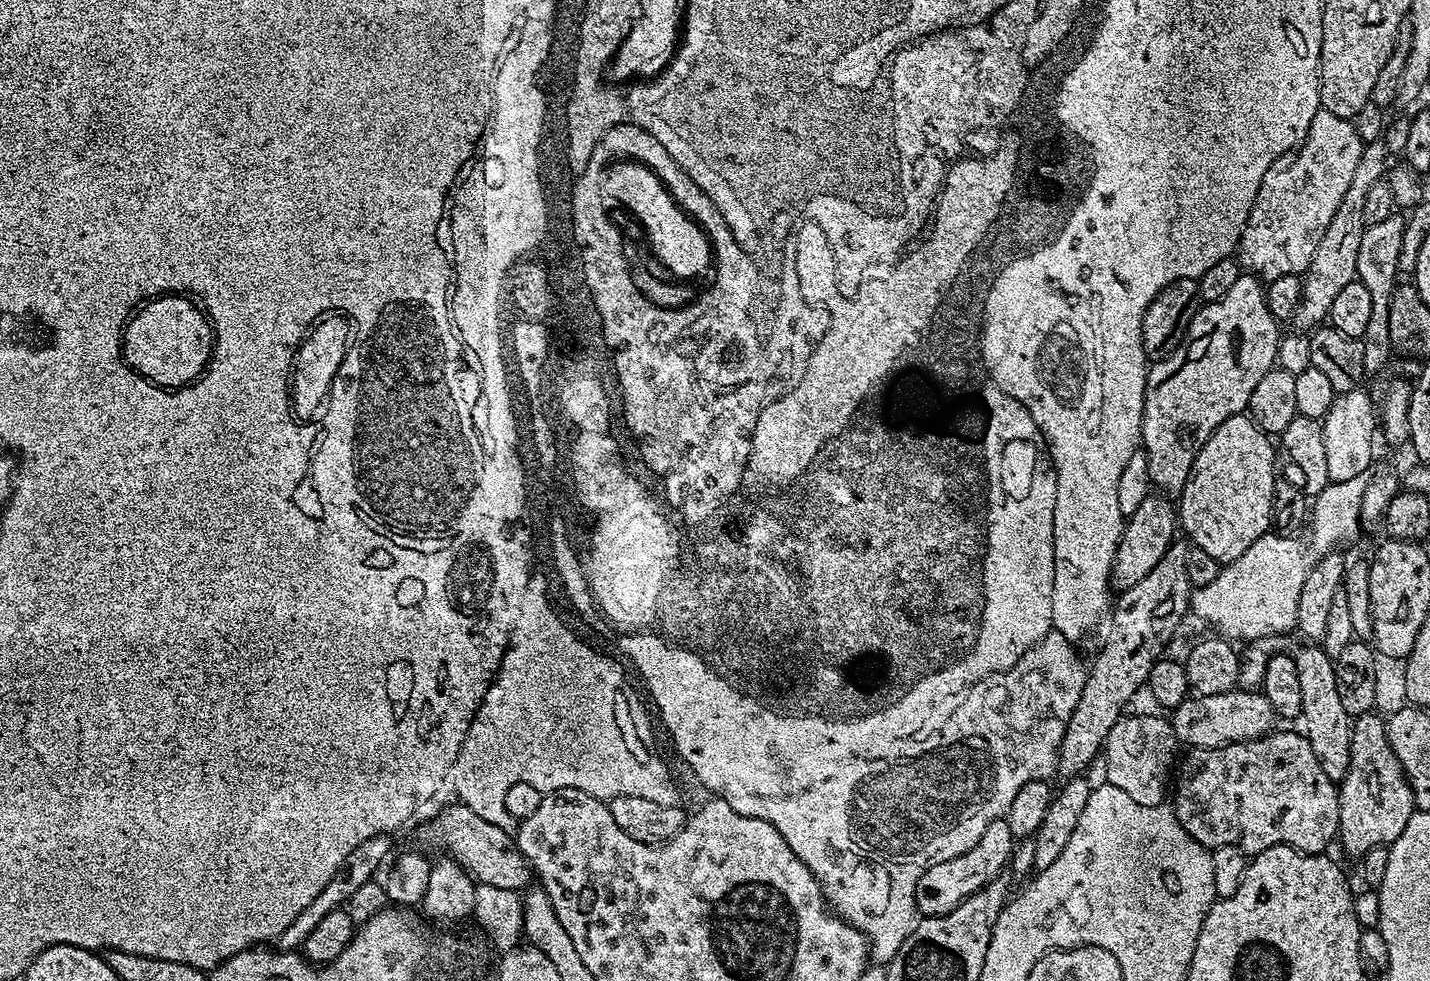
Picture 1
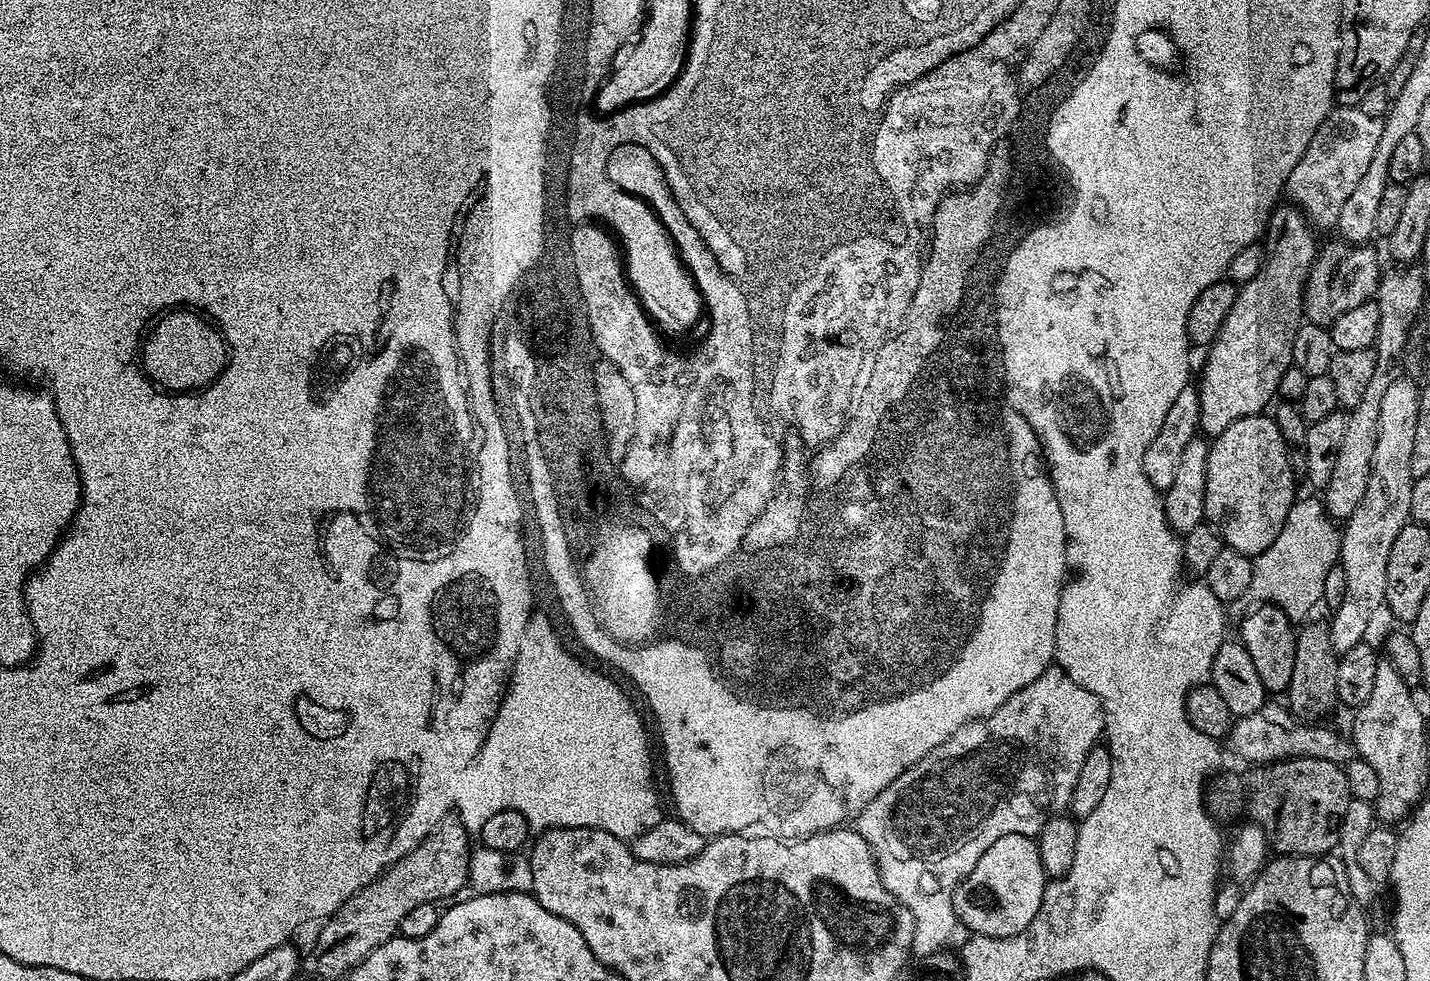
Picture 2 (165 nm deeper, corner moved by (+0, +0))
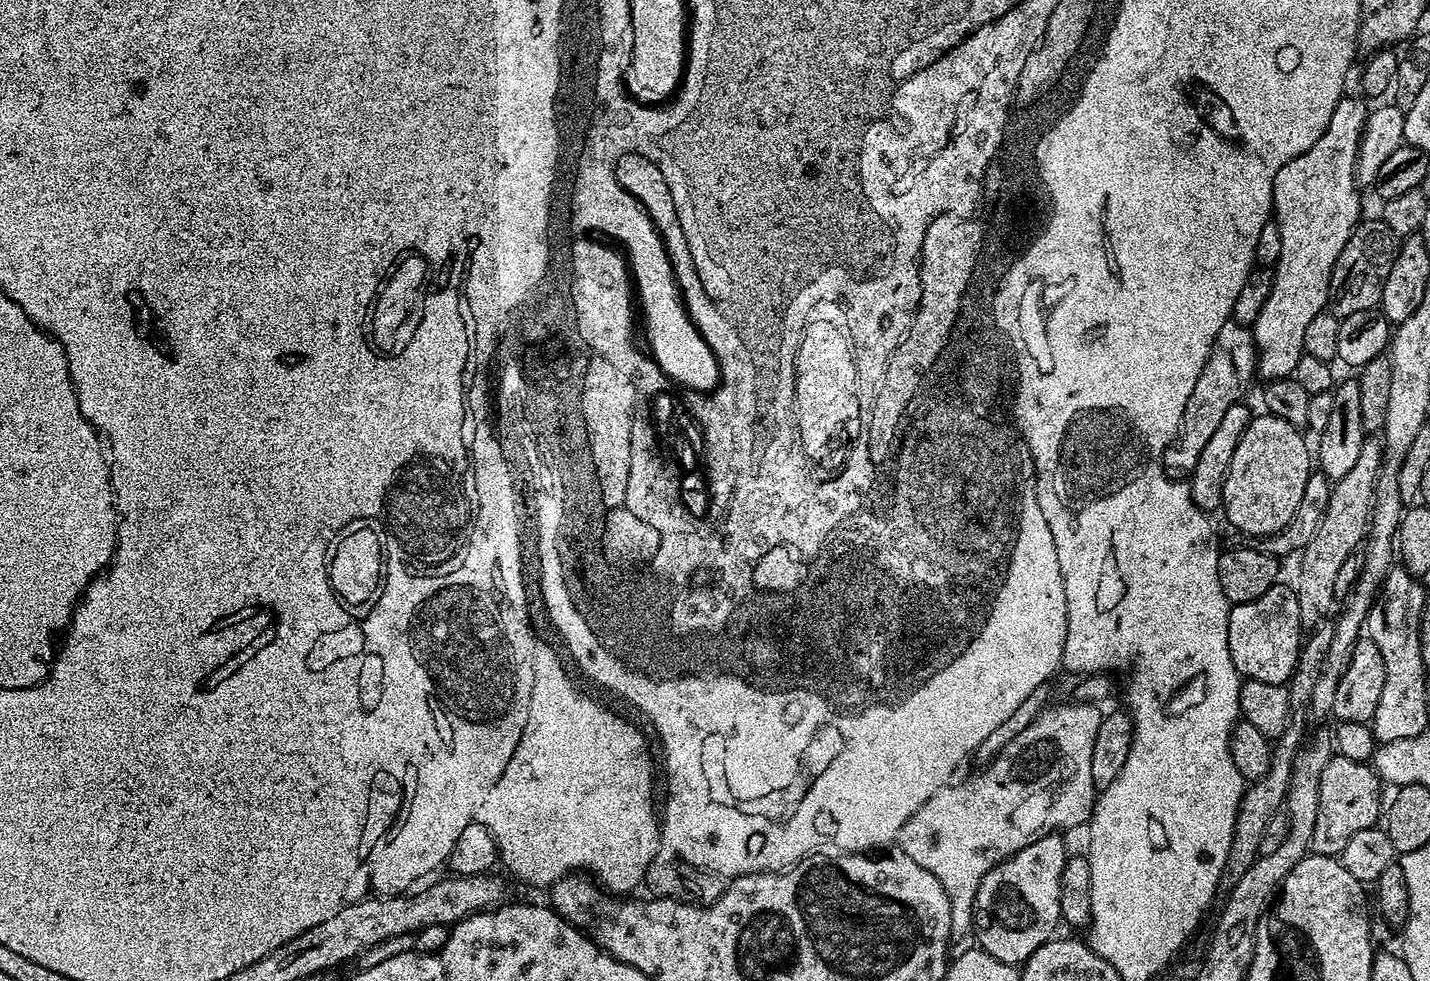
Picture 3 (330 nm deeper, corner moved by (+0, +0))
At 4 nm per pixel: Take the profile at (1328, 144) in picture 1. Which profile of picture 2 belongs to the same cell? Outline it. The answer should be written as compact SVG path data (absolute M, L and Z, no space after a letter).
M1336 106L1328 117L1318 126L1306 154L1294 166L1286 185L1286 196L1299 208L1317 229L1335 229L1340 222L1342 202L1358 186L1362 174L1366 174L1374 150L1382 138L1384 121L1379 116L1363 112L1359 106Z

